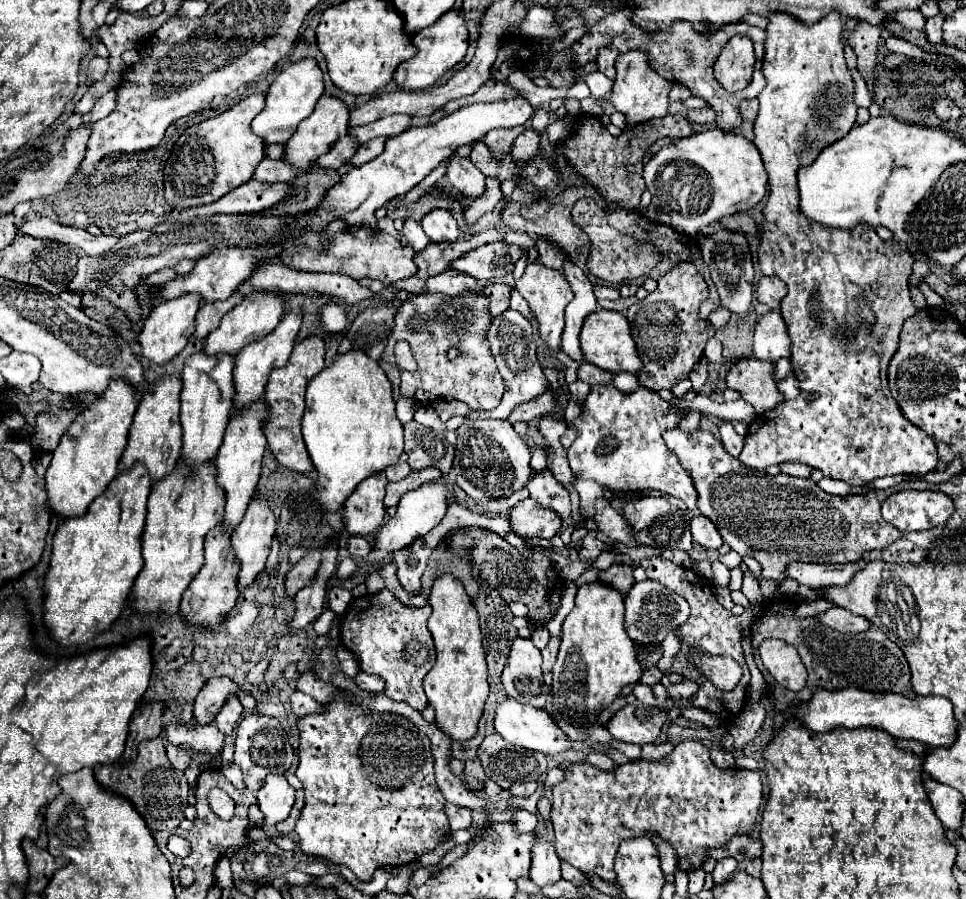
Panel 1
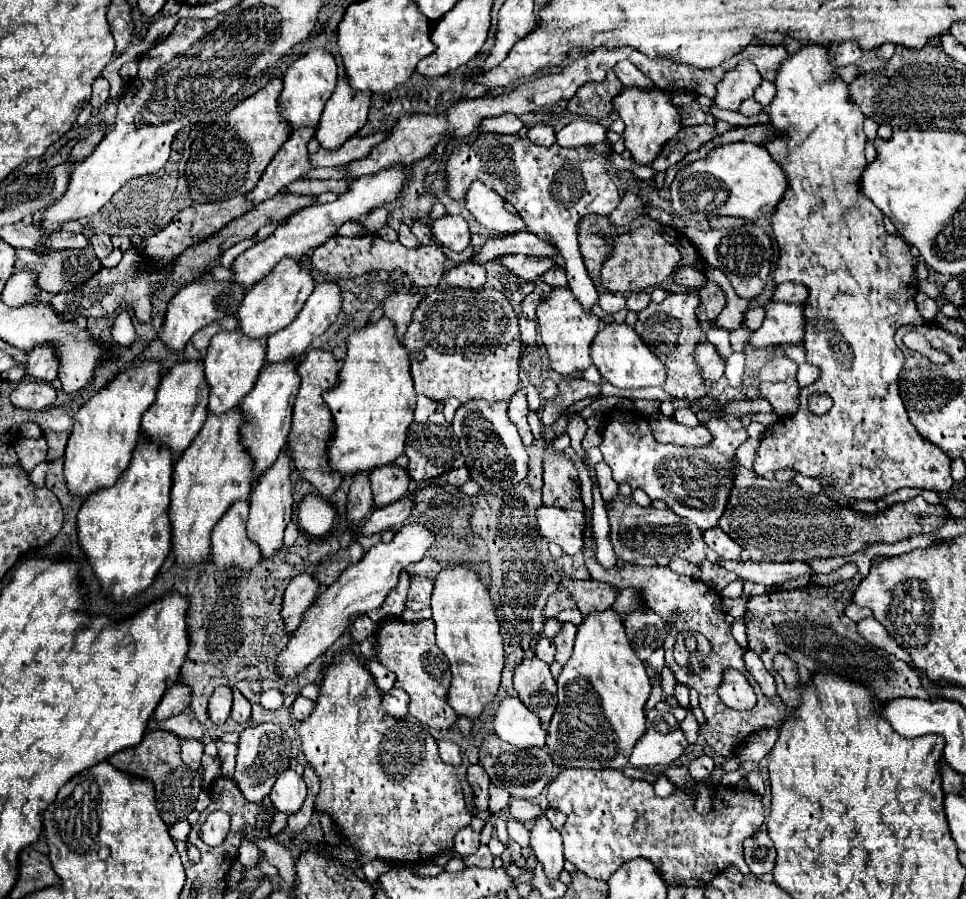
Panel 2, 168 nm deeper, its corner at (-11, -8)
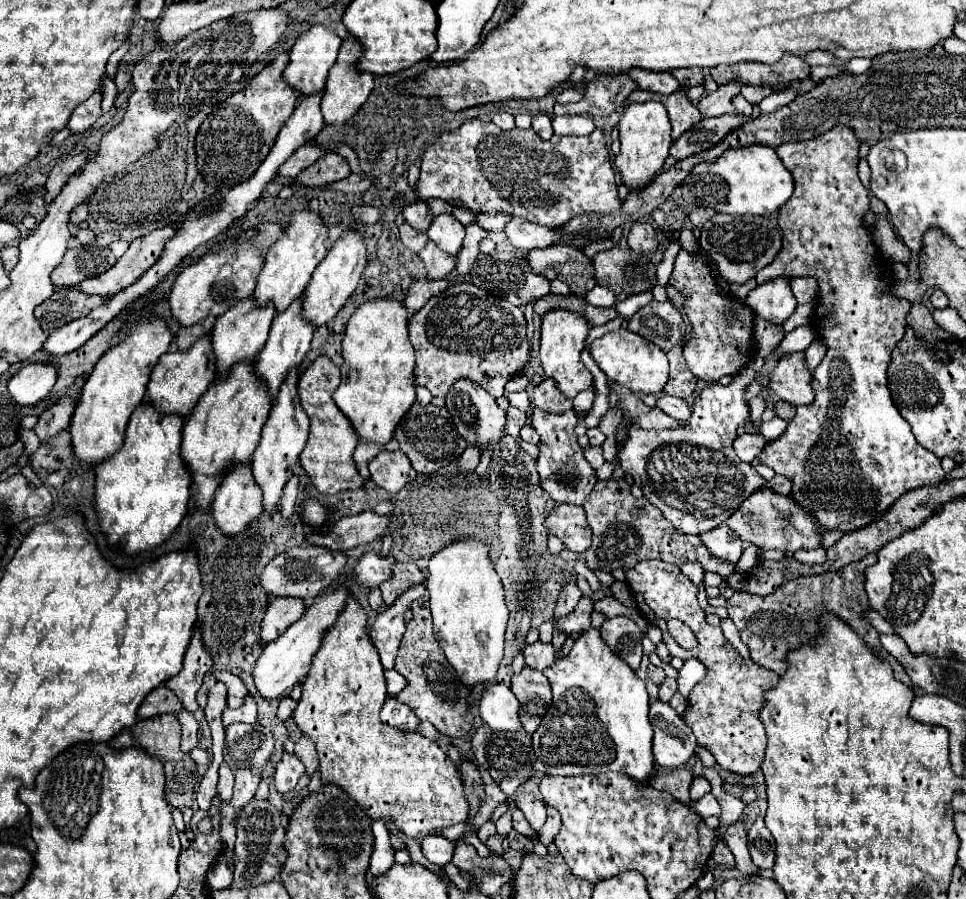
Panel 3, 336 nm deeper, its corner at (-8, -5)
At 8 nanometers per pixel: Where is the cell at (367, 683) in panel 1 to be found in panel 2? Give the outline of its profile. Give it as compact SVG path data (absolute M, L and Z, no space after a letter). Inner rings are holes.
M389 689L387 693L381 695L381 705L385 707L385 711L393 717L405 717L407 715L407 693L405 691L399 691L399 689Z

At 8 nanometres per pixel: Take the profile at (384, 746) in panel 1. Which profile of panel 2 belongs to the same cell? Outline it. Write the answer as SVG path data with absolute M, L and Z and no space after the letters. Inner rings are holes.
M345 651L335 657L325 671L315 711L301 721L299 735L305 759L321 781L315 815L327 813L333 819L341 829L341 835L347 837L347 845L359 851L359 865L375 859L409 865L419 865L419 859L421 863L431 863L435 853L451 851L457 829L471 823L471 813L465 807L455 767L441 761L437 739L411 717L395 719L387 715L381 707L381 693L377 691L373 677L363 667L363 661L351 653Z

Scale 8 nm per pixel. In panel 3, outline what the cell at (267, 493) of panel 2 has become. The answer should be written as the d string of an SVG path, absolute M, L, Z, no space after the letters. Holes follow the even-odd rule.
M302 366L292 368L288 372L288 376L284 378L284 382L280 386L280 392L276 396L276 402L272 404L270 416L268 416L264 428L262 428L262 438L258 442L258 448L256 448L254 456L252 456L252 472L254 472L256 484L264 492L262 502L264 502L266 512L272 512L274 508L278 508L282 488L290 480L290 476L294 474L294 466L298 464L298 456L304 450L308 434L310 434L310 420L308 420L308 416L306 416L306 412L304 412L304 408L300 404L298 390L296 390L300 368Z

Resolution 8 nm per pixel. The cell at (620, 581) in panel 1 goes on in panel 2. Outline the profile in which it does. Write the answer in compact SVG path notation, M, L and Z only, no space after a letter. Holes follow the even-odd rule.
M561 577L561 579L563 583L559 585L559 591L567 591L577 601L577 607L581 609L583 615L595 609L609 609L615 597L619 595L619 589L609 583L599 583L593 579L579 581L571 577Z

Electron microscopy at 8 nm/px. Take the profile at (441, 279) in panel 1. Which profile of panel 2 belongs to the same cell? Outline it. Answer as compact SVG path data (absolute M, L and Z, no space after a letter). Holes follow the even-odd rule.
M459 263L457 267L449 269L445 275L447 285L451 287L461 287L461 289L481 289L485 285L487 271L481 265L473 263Z

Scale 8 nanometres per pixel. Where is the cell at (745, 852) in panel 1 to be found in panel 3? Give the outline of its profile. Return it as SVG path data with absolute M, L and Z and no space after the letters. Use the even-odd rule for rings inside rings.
M758 816L752 828L748 830L748 848L752 860L758 868L772 868L774 866L774 838L764 826L764 816Z

